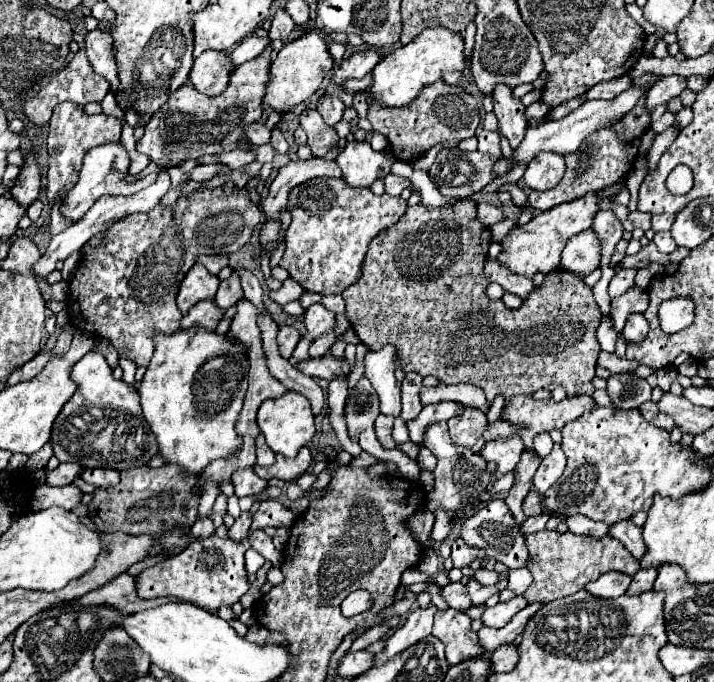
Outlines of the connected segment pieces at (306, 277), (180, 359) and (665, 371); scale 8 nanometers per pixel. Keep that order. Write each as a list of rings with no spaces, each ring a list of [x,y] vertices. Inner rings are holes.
[[[317,177],[309,179],[309,183],[301,183],[301,187],[293,187],[293,191],[289,193],[287,209],[293,221],[285,233],[285,253],[279,265],[287,269],[291,279],[299,281],[307,291],[315,291],[321,295],[341,295],[345,287],[353,285],[359,279],[359,267],[367,253],[369,241],[397,223],[405,213],[407,203],[401,197],[391,197],[387,193],[373,195],[369,189],[353,189],[343,179]]]
[[[197,327],[189,331],[179,329],[175,335],[157,333],[153,343],[155,353],[139,385],[143,415],[157,439],[159,455],[167,463],[177,463],[185,473],[199,475],[213,459],[229,459],[229,455],[241,447],[241,437],[237,437],[235,423],[247,391],[249,363],[245,359],[245,349],[225,335],[209,333]]]
[[[663,367],[657,371],[657,377],[659,377],[659,387],[663,391],[667,391],[671,387],[671,383],[677,379],[677,371],[673,367]]]

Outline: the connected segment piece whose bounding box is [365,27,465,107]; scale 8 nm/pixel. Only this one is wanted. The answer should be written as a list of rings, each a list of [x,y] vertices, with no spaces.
[[[443,27],[427,29],[421,35],[417,35],[417,39],[395,49],[391,55],[387,55],[383,61],[377,63],[377,67],[371,71],[373,85],[365,89],[367,101],[373,101],[377,105],[387,105],[387,107],[405,107],[413,103],[419,91],[429,83],[439,81],[445,73],[461,71],[463,61],[465,57],[463,57],[461,33],[453,33]]]

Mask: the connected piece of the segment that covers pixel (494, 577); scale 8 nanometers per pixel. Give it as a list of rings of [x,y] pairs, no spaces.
[[[486,567],[479,568],[474,576],[482,585],[494,585],[499,580],[499,574],[495,570],[486,569]]]

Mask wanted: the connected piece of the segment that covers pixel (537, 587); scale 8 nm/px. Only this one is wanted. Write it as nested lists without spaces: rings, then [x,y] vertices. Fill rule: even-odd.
[[[545,529],[535,535],[527,535],[525,543],[529,547],[527,569],[533,575],[533,583],[523,593],[527,603],[549,603],[573,595],[607,571],[621,571],[629,577],[633,577],[639,571],[637,559],[633,559],[633,555],[617,539],[609,535],[595,539],[589,535],[575,535],[571,531],[559,533]]]

